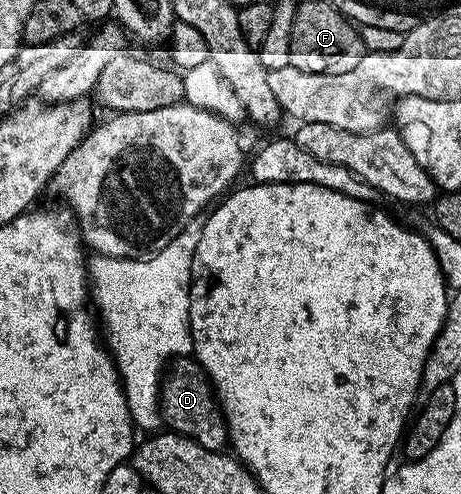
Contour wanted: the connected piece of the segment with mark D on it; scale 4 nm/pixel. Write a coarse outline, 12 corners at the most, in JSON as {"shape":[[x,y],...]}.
{"shape":[[193,358],[168,365],[161,415],[179,436],[222,451],[229,429]]}

